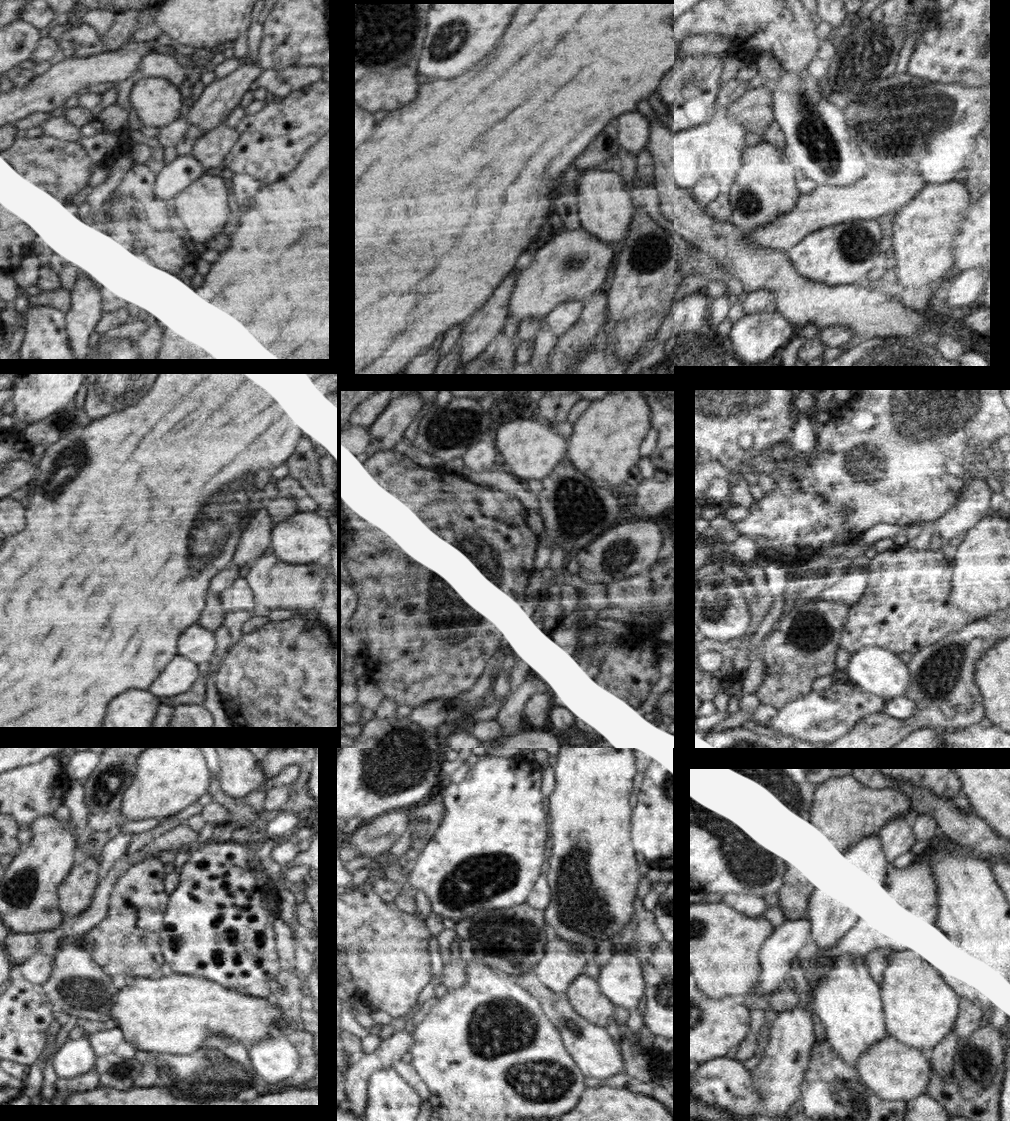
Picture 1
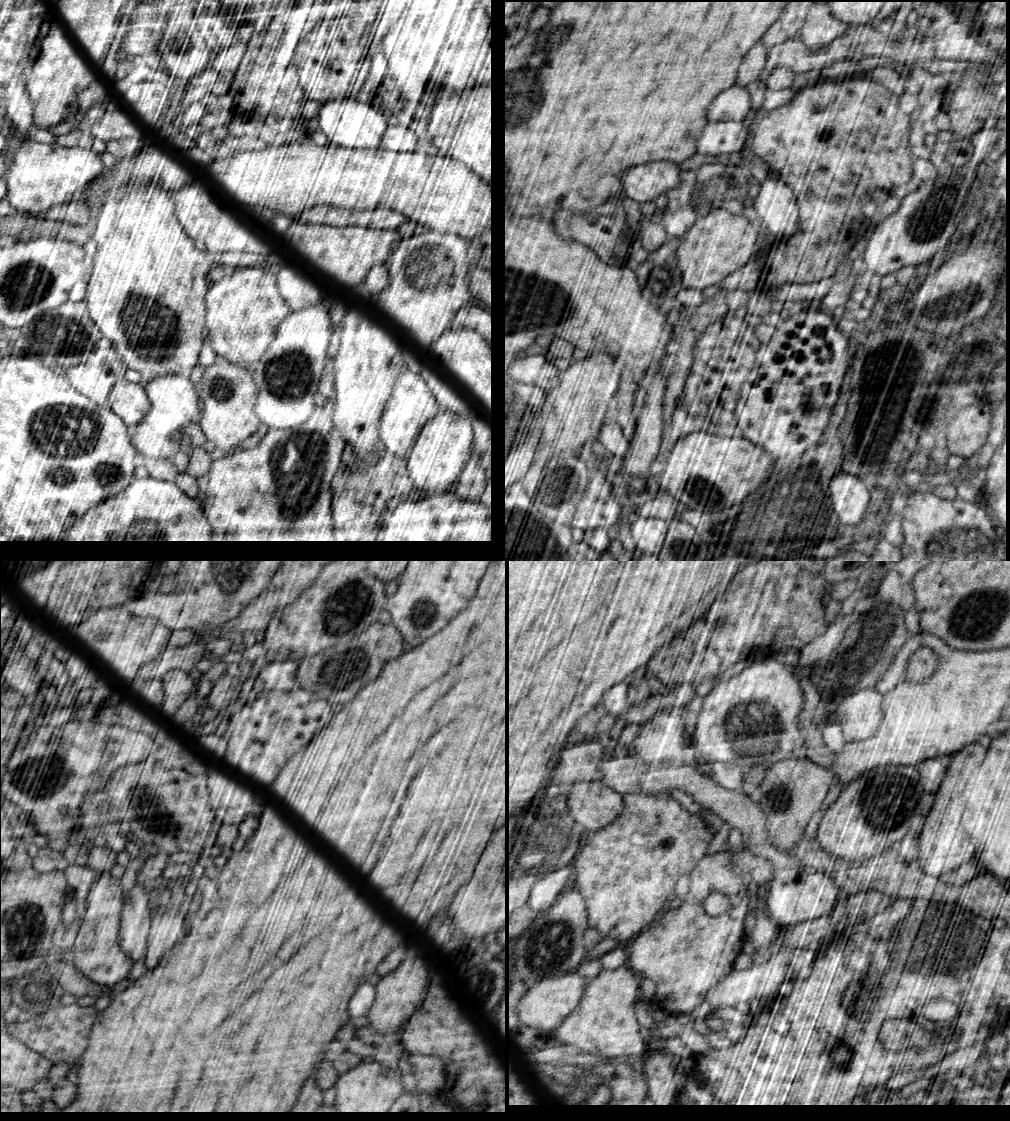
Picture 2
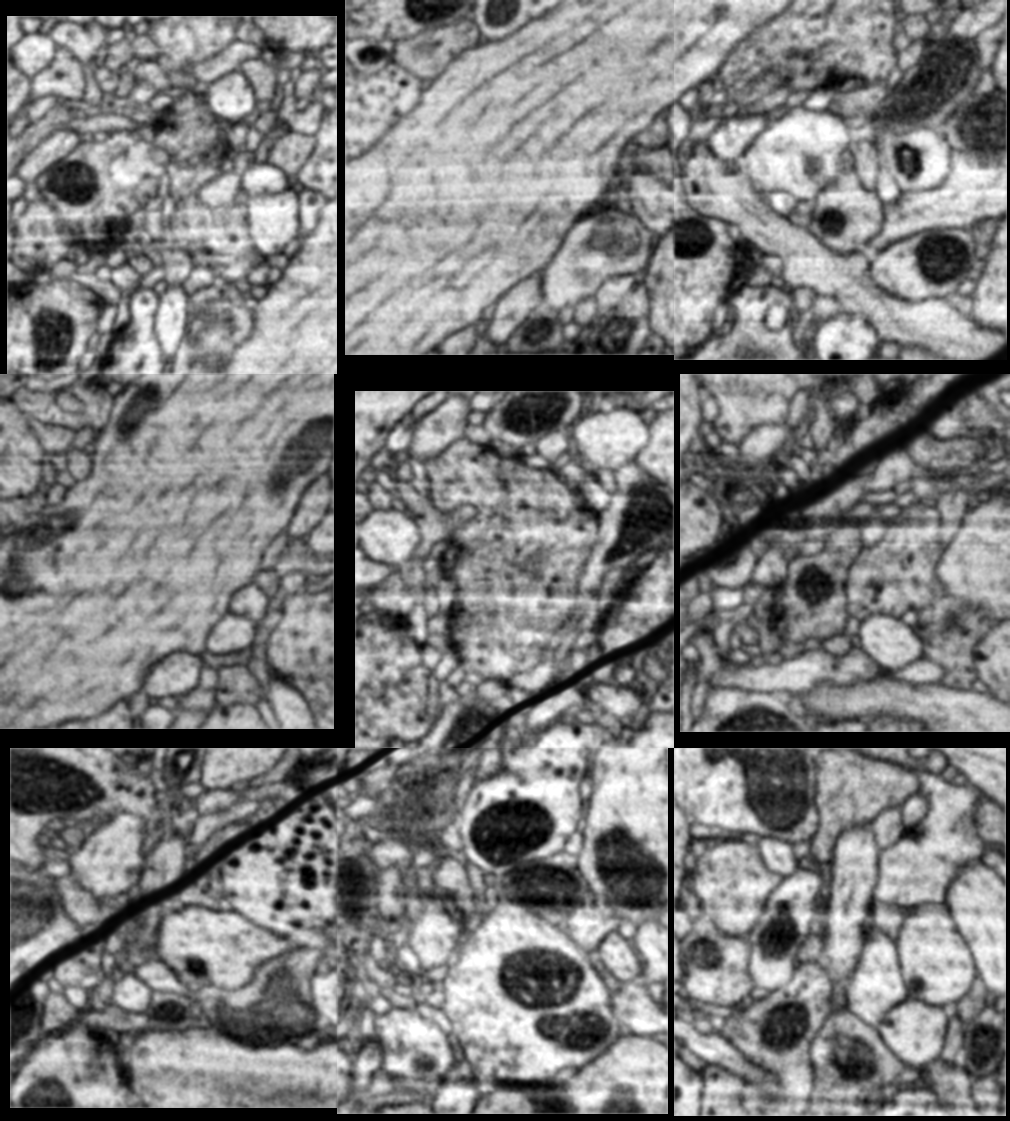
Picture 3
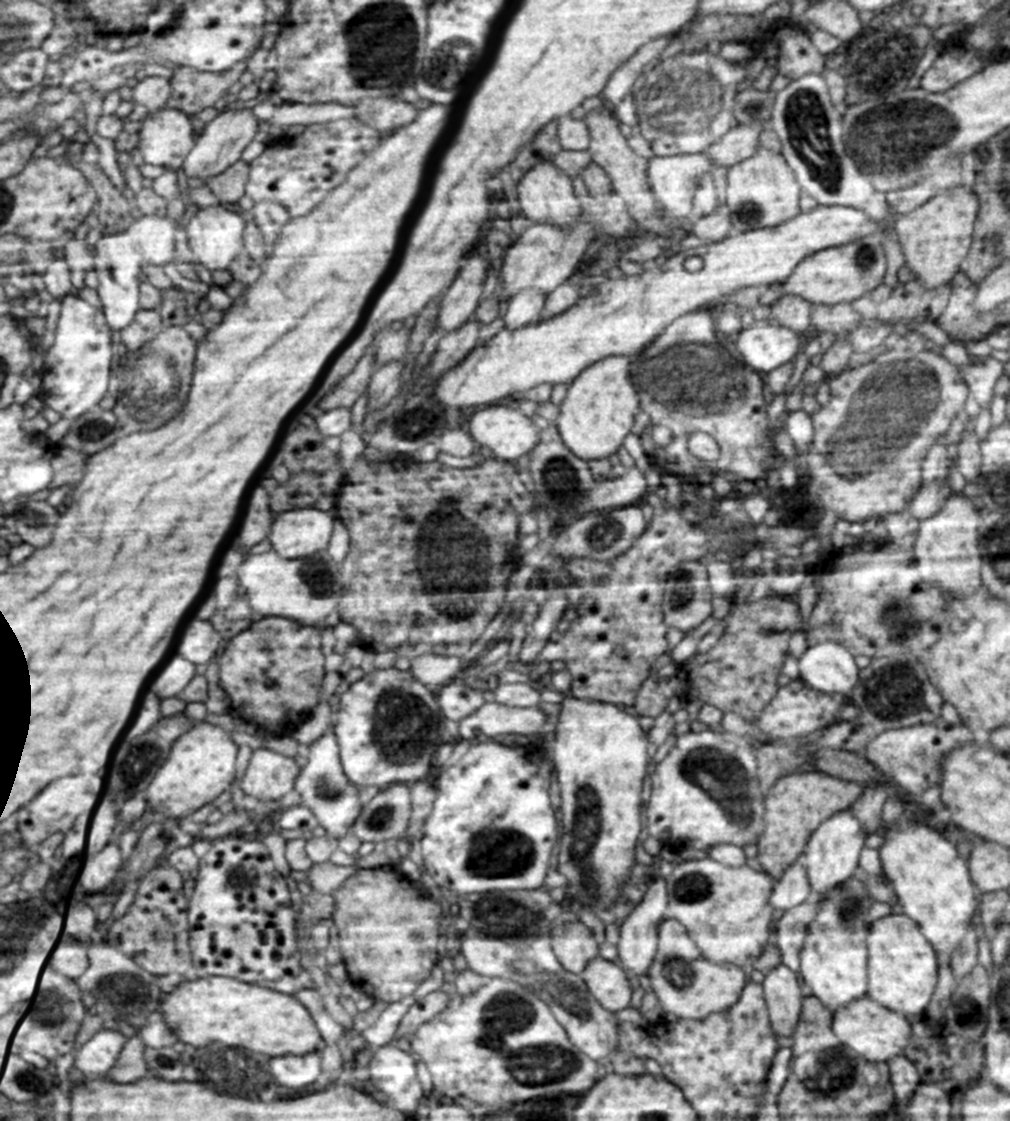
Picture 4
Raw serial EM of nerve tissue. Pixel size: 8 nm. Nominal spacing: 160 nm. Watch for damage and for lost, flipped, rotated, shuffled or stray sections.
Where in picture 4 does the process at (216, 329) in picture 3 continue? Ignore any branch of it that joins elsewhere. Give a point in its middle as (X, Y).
(156, 380)

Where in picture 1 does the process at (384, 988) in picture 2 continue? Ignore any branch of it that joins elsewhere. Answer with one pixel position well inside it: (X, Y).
(390, 430)

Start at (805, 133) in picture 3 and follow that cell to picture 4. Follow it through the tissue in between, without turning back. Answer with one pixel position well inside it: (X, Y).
(674, 179)

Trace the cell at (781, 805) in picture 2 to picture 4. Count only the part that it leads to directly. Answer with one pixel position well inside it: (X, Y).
(762, 193)

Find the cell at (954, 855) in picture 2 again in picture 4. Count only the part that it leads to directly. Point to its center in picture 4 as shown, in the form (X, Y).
(935, 239)

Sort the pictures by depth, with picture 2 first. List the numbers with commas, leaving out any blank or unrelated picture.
2, 3, 1, 4

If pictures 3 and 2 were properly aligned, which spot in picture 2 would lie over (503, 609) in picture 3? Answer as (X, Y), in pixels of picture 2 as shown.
(976, 50)

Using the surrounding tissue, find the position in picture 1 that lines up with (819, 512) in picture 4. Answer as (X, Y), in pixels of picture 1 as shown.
(854, 515)

